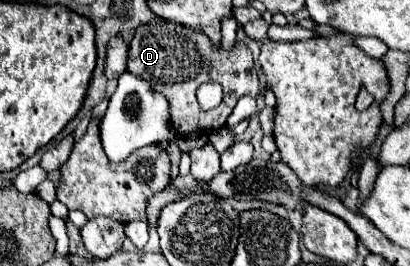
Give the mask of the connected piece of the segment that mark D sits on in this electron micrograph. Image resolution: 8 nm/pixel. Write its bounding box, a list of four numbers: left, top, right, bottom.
[127,18,259,138]

